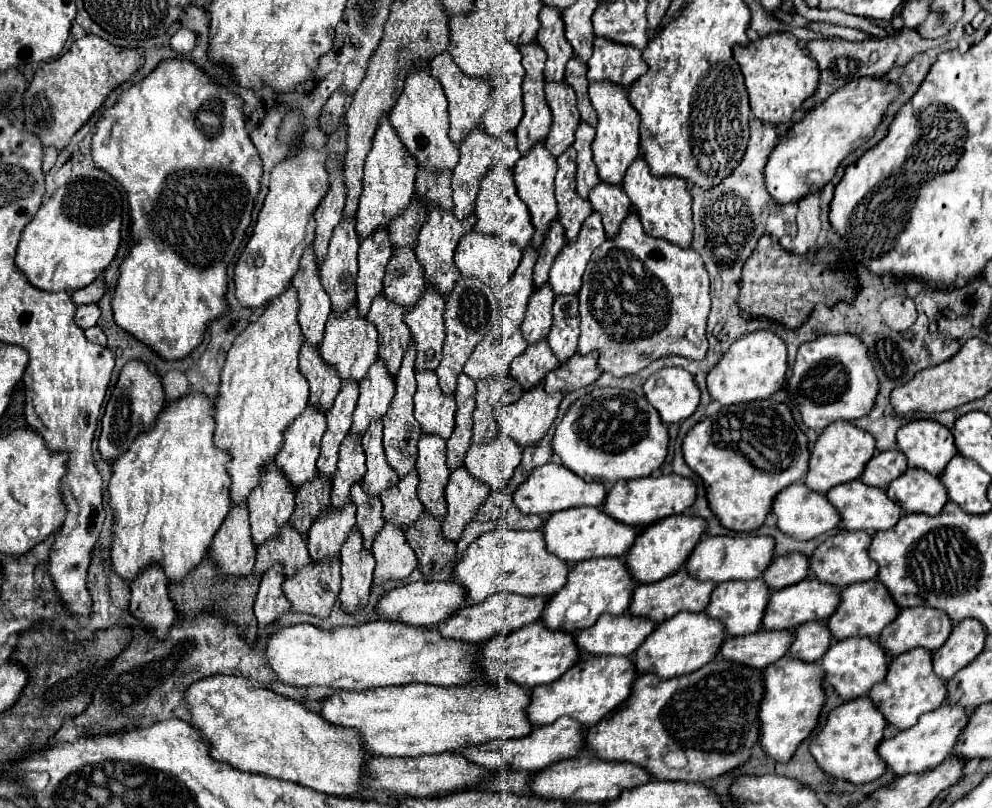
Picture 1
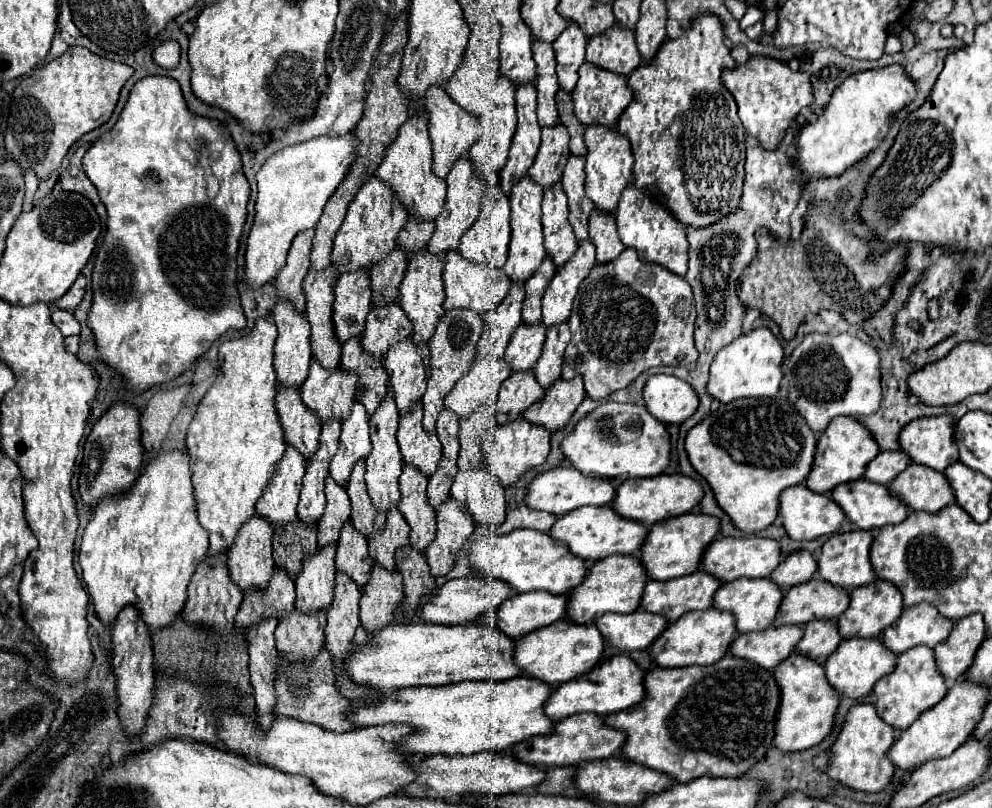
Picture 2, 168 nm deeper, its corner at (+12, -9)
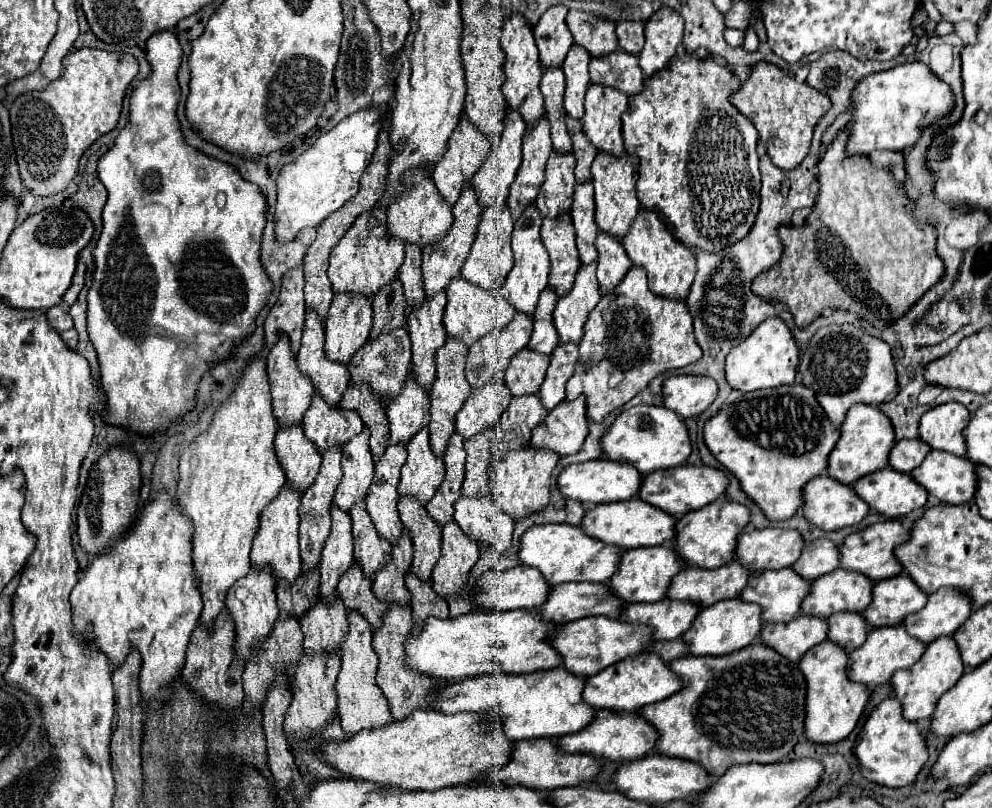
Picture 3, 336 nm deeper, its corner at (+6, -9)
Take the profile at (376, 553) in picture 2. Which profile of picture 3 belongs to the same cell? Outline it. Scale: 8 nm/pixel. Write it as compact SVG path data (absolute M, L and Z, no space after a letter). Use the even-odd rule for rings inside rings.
M402 532L398 544L392 544L390 560L374 574L374 594L382 602L410 602L410 592L404 584L404 576L412 562L412 540L410 532Z

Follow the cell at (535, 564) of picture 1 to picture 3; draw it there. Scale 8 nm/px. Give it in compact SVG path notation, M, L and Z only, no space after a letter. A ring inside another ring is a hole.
M542 524L532 526L520 538L518 560L524 566L536 568L542 572L544 580L554 586L562 582L596 582L604 584L612 572L616 572L620 550L618 546L610 546L586 536L578 526L570 524Z

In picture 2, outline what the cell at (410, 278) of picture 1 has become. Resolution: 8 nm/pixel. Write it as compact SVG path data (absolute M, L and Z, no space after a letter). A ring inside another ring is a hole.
M398 304L392 308L372 308L366 320L366 330L360 336L360 344L370 356L384 358L390 346L408 338L410 334L410 320L404 316L404 310Z

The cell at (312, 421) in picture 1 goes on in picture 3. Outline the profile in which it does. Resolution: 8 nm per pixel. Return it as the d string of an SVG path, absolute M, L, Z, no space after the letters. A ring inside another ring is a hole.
M290 484L278 492L278 496L262 510L260 530L254 538L254 546L250 552L252 566L270 566L276 580L296 580L300 574L300 552L298 552L298 526L300 526L300 492L294 492Z

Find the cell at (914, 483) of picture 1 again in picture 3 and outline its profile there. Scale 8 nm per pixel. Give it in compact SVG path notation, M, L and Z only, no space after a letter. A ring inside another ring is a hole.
M932 450L910 476L940 502L966 504L974 498L976 490L974 468L976 464L972 464L968 458Z

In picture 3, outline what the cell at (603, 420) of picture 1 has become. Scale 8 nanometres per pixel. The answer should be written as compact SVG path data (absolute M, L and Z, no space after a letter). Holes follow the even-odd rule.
M632 406L632 410L624 410L616 416L614 424L600 438L600 448L606 460L624 462L638 468L640 474L650 474L656 470L674 468L686 462L690 456L690 440L686 424L664 406Z

